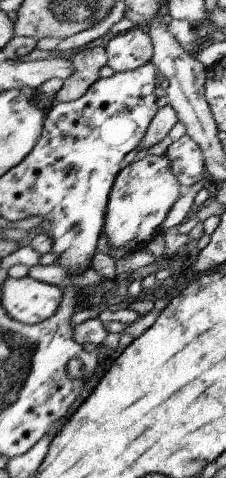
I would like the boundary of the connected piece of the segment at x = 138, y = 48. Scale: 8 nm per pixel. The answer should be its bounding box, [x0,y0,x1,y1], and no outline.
[106,27,154,72]

